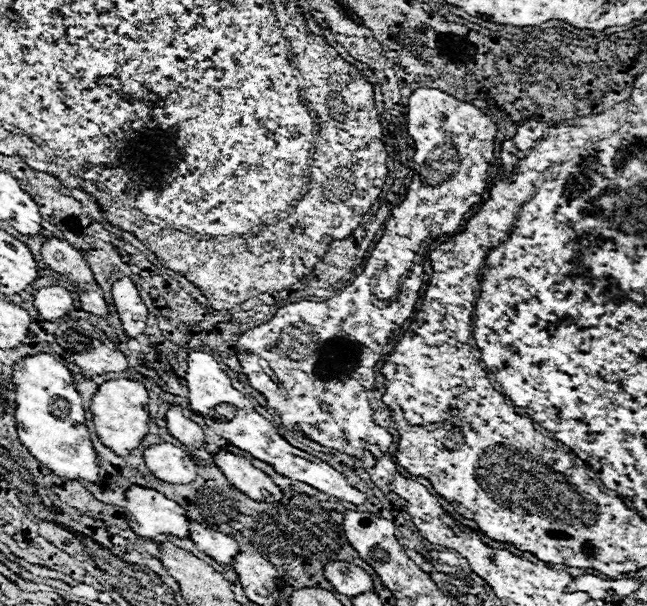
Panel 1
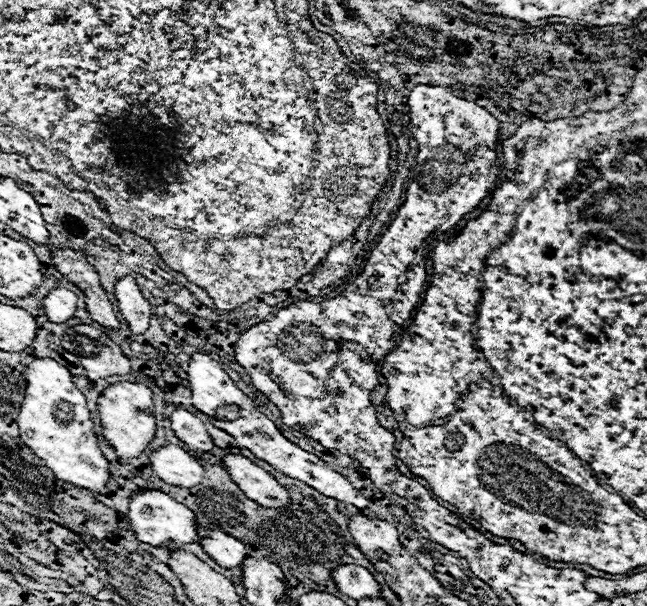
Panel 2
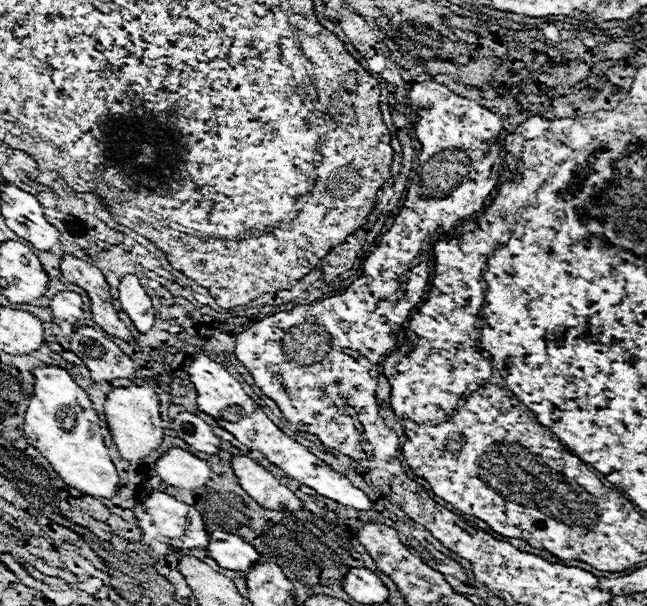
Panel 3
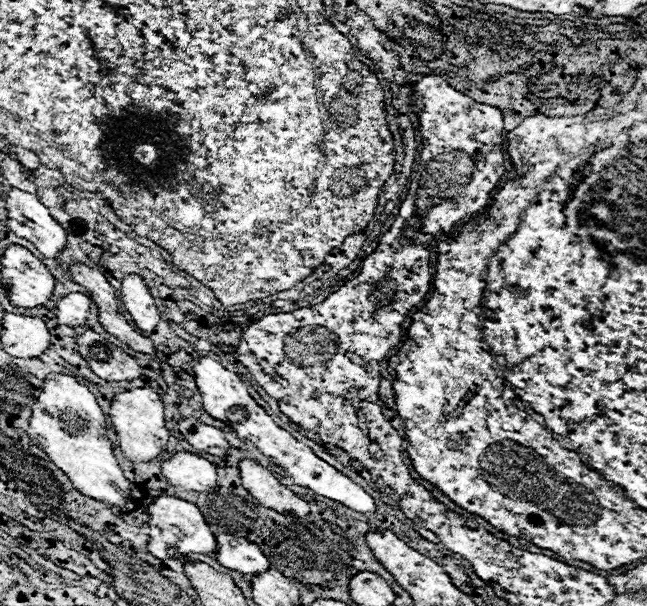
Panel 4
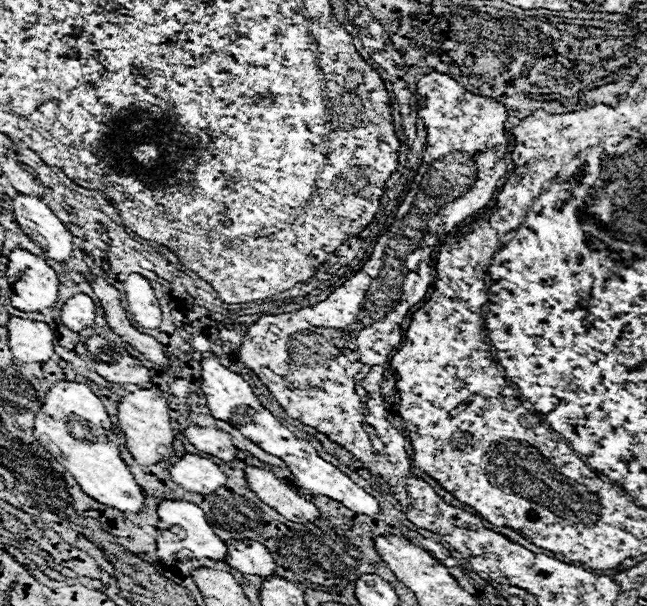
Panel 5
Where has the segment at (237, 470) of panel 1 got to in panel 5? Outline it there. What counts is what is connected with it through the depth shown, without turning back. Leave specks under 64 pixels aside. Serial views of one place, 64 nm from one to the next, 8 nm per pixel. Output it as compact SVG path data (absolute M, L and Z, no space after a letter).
M248 466L246 480L248 480L250 490L264 504L268 504L270 508L276 508L276 512L280 512L282 516L288 516L288 520L292 520L296 524L308 524L308 522L316 522L320 518L318 508L310 500L296 494L296 490L292 486L284 484L272 472L268 472L264 468Z

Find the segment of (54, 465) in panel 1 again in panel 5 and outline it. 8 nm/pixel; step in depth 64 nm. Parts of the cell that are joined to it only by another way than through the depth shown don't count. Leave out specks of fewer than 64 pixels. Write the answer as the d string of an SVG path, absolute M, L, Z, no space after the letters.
M58 382L46 396L44 406L36 414L34 438L44 446L60 464L72 472L80 488L96 502L118 508L124 514L140 514L146 492L136 484L132 472L118 450L118 434L114 432L110 414L102 400L86 384Z

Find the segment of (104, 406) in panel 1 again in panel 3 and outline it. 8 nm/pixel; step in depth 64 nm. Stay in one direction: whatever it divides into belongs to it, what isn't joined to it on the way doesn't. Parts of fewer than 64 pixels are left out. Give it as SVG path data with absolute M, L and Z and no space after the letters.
M130 386L130 388L116 388L108 394L104 404L106 422L112 434L118 452L126 460L142 460L150 452L154 452L164 440L164 428L160 418L160 400L152 386Z

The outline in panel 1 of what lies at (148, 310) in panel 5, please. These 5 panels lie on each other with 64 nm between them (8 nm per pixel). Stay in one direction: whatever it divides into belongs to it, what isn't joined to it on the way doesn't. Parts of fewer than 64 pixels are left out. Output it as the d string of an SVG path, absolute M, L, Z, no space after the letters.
M124 276L114 282L112 286L112 300L116 306L116 312L122 320L124 332L128 336L138 336L146 330L146 318L148 318L148 308L142 302L136 284Z

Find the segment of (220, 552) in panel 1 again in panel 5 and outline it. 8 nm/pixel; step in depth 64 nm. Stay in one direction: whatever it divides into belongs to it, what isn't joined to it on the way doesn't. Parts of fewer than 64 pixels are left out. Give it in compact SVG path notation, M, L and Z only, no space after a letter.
M230 540L226 564L242 574L254 574L260 578L276 574L276 562L268 548L256 540Z

